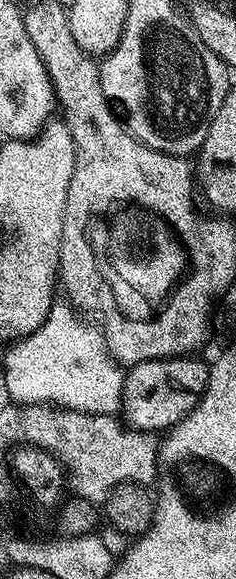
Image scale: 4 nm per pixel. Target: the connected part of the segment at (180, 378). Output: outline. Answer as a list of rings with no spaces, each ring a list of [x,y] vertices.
[[[145,358],[143,361],[133,362],[133,367],[127,368],[124,377],[123,422],[137,431],[164,433],[178,421],[185,419],[194,409],[194,405],[200,403],[208,384],[209,364],[196,358]]]

